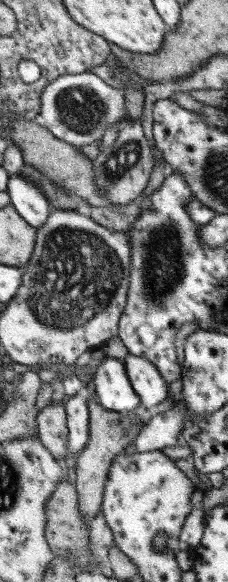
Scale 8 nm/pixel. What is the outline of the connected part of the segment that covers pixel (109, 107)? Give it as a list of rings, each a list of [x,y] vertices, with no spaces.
[[[90,71],[65,74],[51,82],[43,92],[42,111],[37,120],[58,139],[77,148],[84,147],[101,140],[105,131],[121,118],[124,118],[124,122],[132,120],[128,117],[125,92],[125,89],[107,85],[99,75]]]

